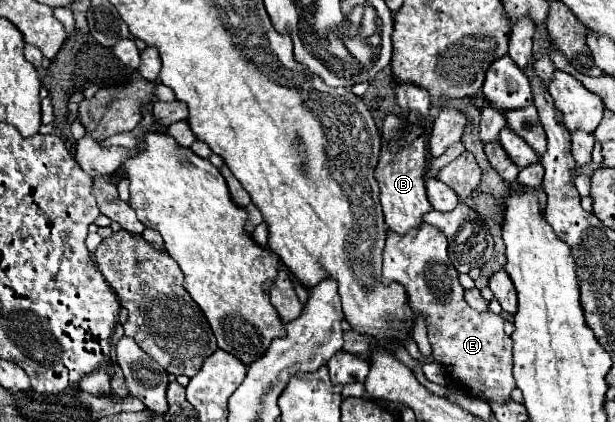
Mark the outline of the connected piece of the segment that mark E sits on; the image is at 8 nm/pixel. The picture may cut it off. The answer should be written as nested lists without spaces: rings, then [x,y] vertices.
[[[420,224],[408,234],[386,232],[382,284],[398,282],[408,292],[408,304],[414,314],[424,314],[428,322],[428,340],[432,356],[442,364],[450,378],[468,394],[506,402],[516,380],[512,376],[512,338],[504,334],[504,318],[490,312],[476,312],[464,300],[464,288],[458,282],[458,272],[448,258],[448,242],[436,226]]]

